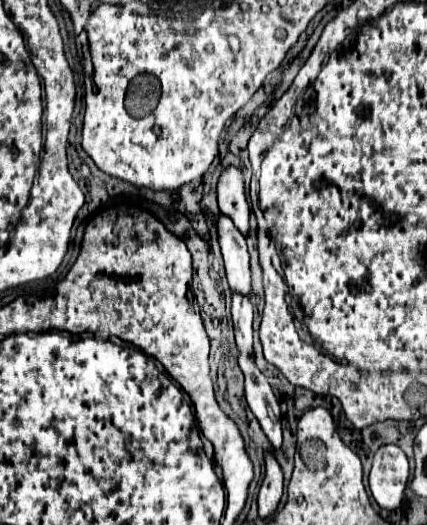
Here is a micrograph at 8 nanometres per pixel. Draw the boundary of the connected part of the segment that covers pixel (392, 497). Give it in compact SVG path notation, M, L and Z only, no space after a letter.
M382 445L374 453L370 469L370 491L382 509L396 509L404 499L410 467L404 451L396 445Z

